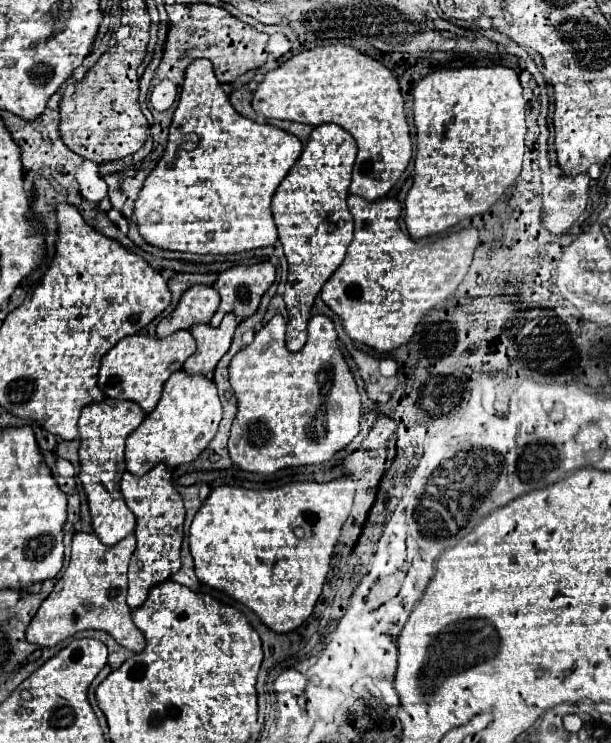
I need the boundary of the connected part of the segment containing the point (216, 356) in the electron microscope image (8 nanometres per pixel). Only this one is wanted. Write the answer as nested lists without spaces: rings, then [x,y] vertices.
[[[225,314],[219,328],[213,328],[209,324],[193,324],[191,334],[197,340],[197,350],[187,358],[183,370],[187,374],[209,376],[215,370],[221,356],[229,350],[235,328],[237,322],[233,314]]]

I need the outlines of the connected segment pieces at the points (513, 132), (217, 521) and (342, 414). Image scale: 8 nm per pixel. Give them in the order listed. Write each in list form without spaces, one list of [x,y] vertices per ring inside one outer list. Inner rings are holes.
[[[507,66],[457,68],[427,74],[413,90],[417,158],[413,186],[405,200],[405,224],[413,238],[433,236],[457,222],[487,212],[517,180],[525,154],[525,100],[515,70]]]
[[[349,476],[331,482],[301,482],[271,490],[247,490],[241,486],[217,486],[203,502],[189,528],[191,556],[195,560],[197,578],[231,594],[237,602],[251,608],[261,622],[275,632],[291,632],[299,628],[313,612],[329,572],[329,560],[339,530],[347,520],[355,498],[355,482]],[[297,530],[303,536],[297,536]]]
[[[317,314],[309,320],[307,341],[299,352],[287,350],[285,318],[273,316],[255,334],[253,344],[231,358],[229,382],[237,398],[237,416],[227,448],[241,470],[271,474],[287,466],[321,464],[359,432],[359,390],[327,316]]]

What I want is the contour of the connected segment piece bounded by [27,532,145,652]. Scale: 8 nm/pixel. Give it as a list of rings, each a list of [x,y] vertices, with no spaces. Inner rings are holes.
[[[77,532],[73,536],[73,544],[71,544],[69,566],[67,566],[65,574],[57,580],[53,592],[45,598],[45,602],[41,604],[37,614],[33,616],[33,620],[27,628],[27,640],[31,644],[37,644],[37,646],[55,646],[61,640],[73,636],[75,632],[93,628],[93,630],[103,630],[103,632],[111,634],[123,648],[133,650],[133,652],[141,652],[145,648],[145,638],[143,638],[141,630],[133,624],[131,610],[125,602],[125,596],[127,596],[127,566],[129,566],[129,558],[131,558],[133,550],[135,550],[135,536],[133,534],[125,536],[115,546],[105,546],[103,542],[99,542],[99,538],[95,534]]]

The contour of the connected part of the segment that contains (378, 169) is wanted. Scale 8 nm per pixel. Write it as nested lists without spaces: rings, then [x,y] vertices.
[[[339,42],[305,50],[267,72],[253,94],[253,110],[265,118],[311,126],[333,122],[345,128],[359,146],[349,190],[365,200],[385,196],[413,156],[405,102],[397,78],[381,62]]]

